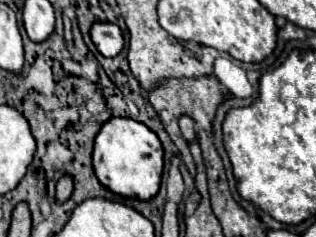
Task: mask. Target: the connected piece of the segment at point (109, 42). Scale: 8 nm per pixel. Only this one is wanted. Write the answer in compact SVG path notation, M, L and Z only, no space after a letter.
M94 22L90 28L90 38L96 50L106 58L116 56L124 48L122 30L112 22Z

